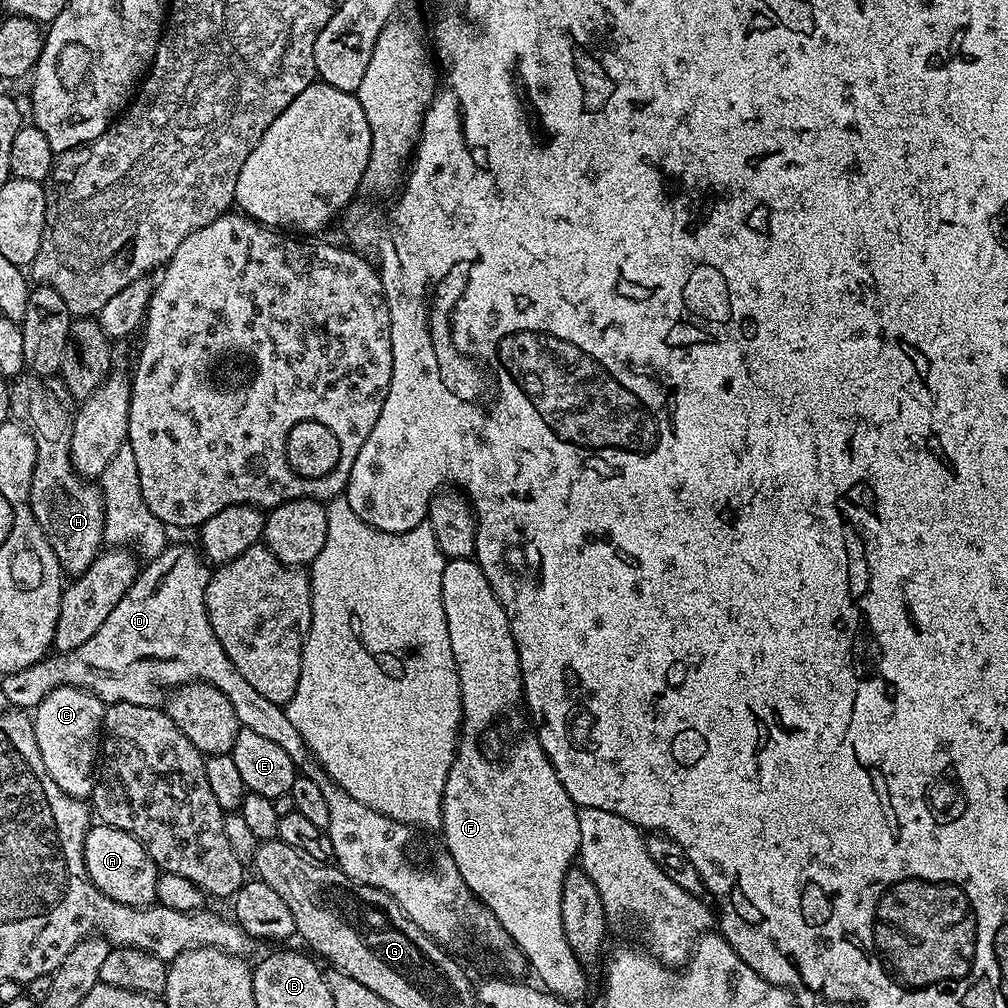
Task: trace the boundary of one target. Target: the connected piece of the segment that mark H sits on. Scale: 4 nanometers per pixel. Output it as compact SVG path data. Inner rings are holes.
M31 374L21 375L11 385L8 407L11 419L23 424L34 438L36 461L34 462L34 478L30 482L32 513L50 542L50 550L54 550L54 558L58 558L61 573L68 575L69 572L69 577L75 578L86 571L102 551L102 545L105 543L104 502L99 487L81 476L70 458L73 409L71 407L68 409L44 384L47 383L43 379Z

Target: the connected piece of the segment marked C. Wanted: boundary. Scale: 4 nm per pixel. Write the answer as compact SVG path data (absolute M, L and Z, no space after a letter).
M70 686L52 691L33 713L35 740L47 772L68 796L89 799L98 772L105 704L97 696Z

